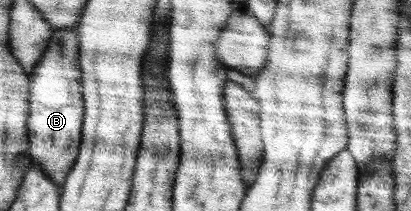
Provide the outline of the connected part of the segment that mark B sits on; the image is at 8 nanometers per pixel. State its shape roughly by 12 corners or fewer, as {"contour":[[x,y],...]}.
{"contour":[[79,27],[32,76],[33,163],[65,187],[84,142]]}

